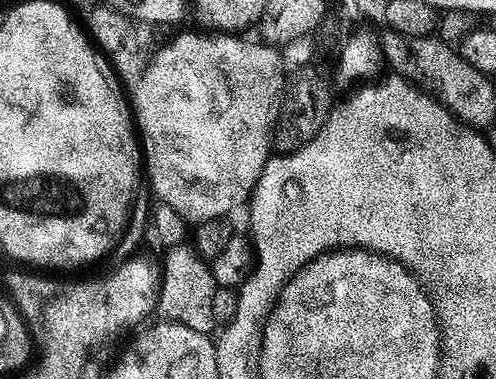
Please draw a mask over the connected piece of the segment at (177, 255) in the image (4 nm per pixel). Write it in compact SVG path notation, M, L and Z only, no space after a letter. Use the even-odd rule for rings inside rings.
M192 246L173 247L165 255L165 264L160 264L159 267L156 314L166 323L187 325L187 329L195 329L199 333L209 335L215 327L211 317L211 297L214 290L210 264L197 256Z

